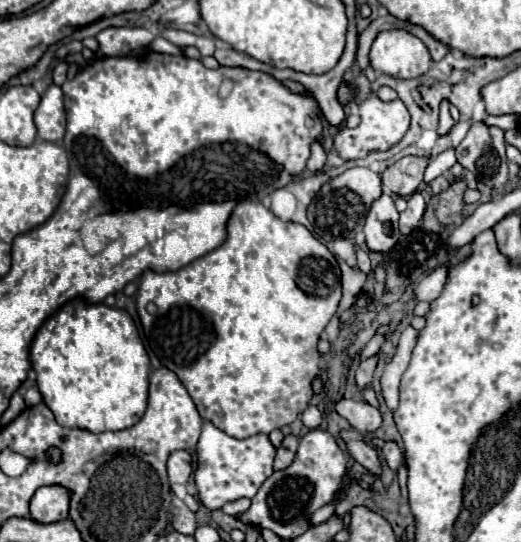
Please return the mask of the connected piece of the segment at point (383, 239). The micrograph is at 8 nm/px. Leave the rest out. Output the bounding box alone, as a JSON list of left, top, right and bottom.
[364,194,400,252]

